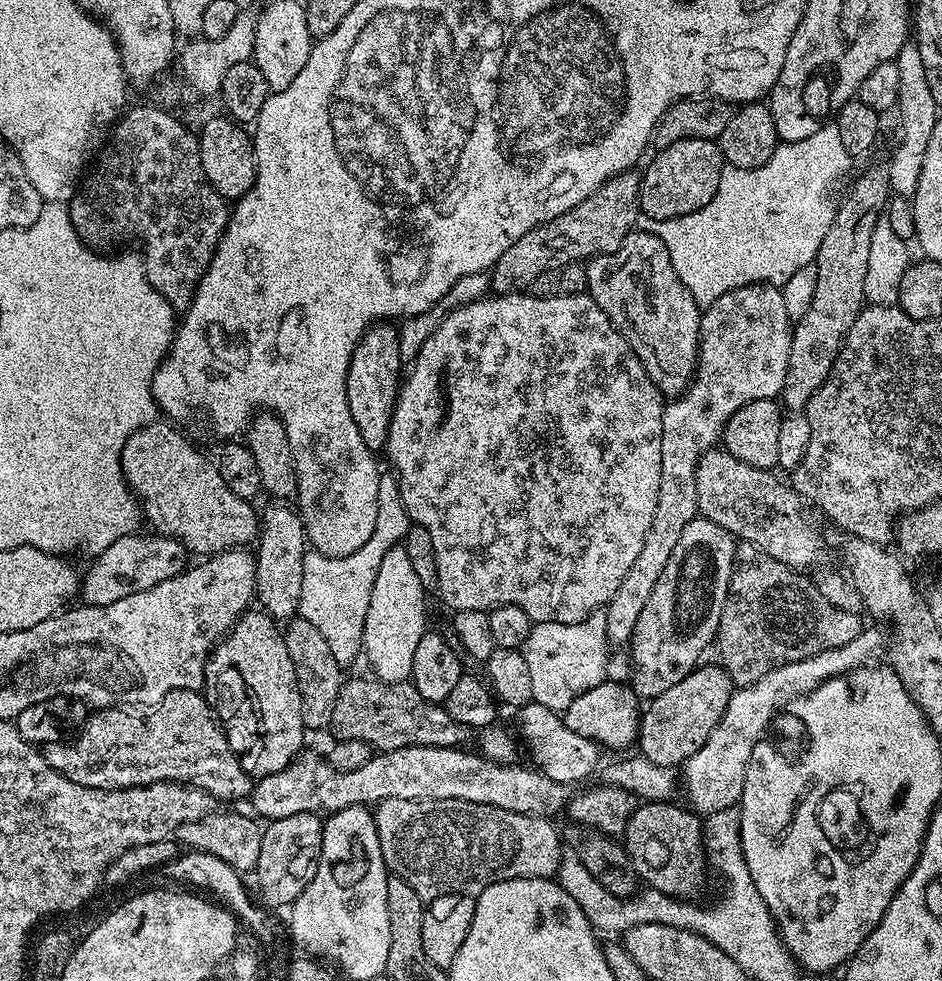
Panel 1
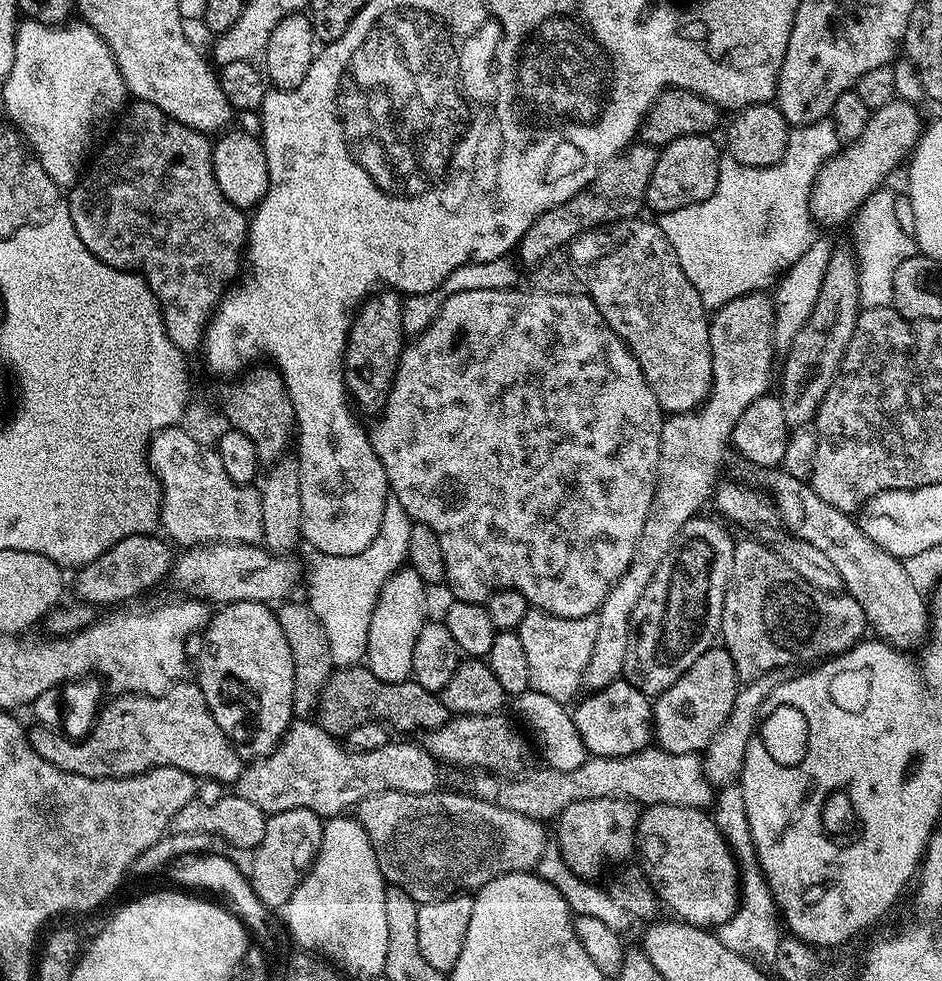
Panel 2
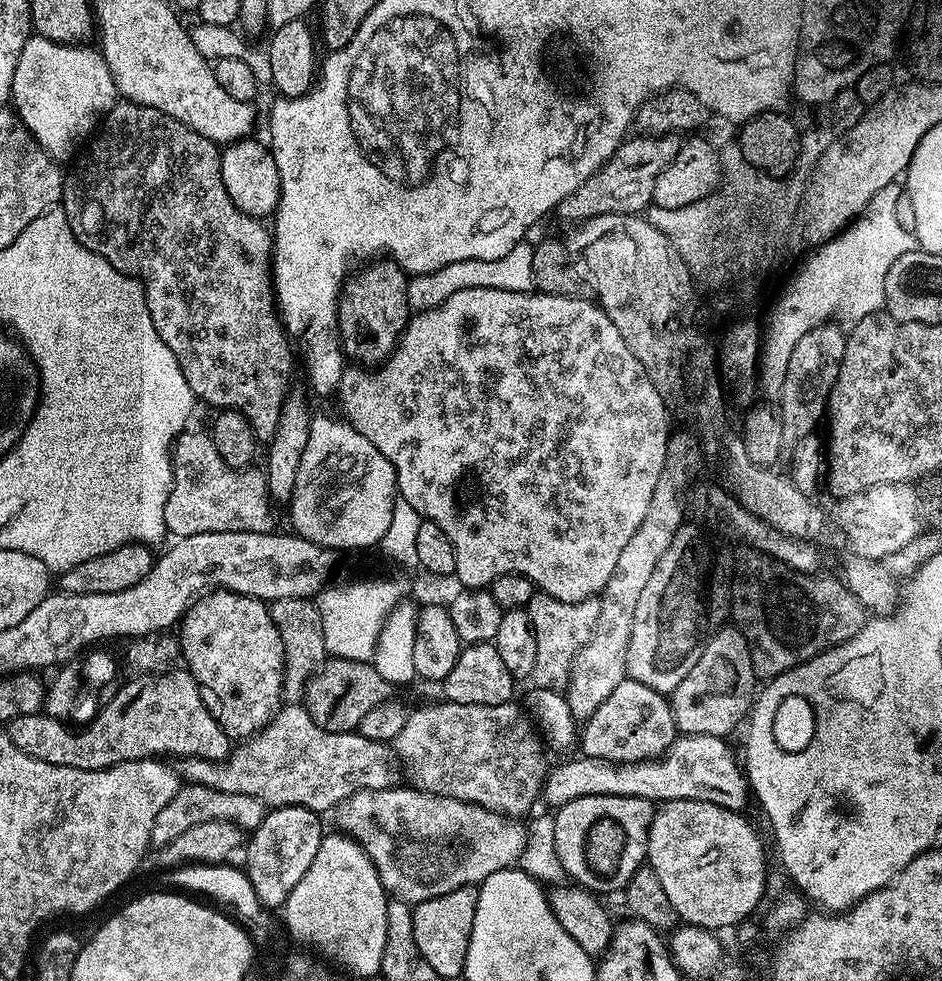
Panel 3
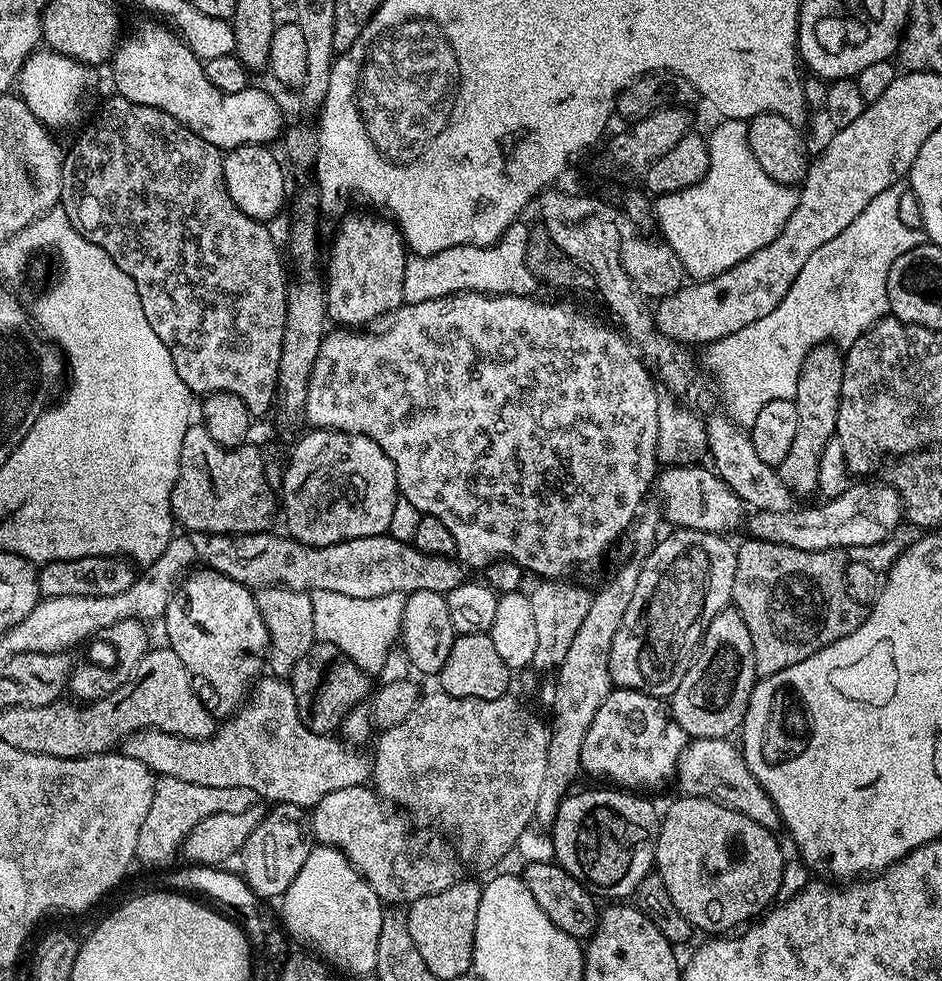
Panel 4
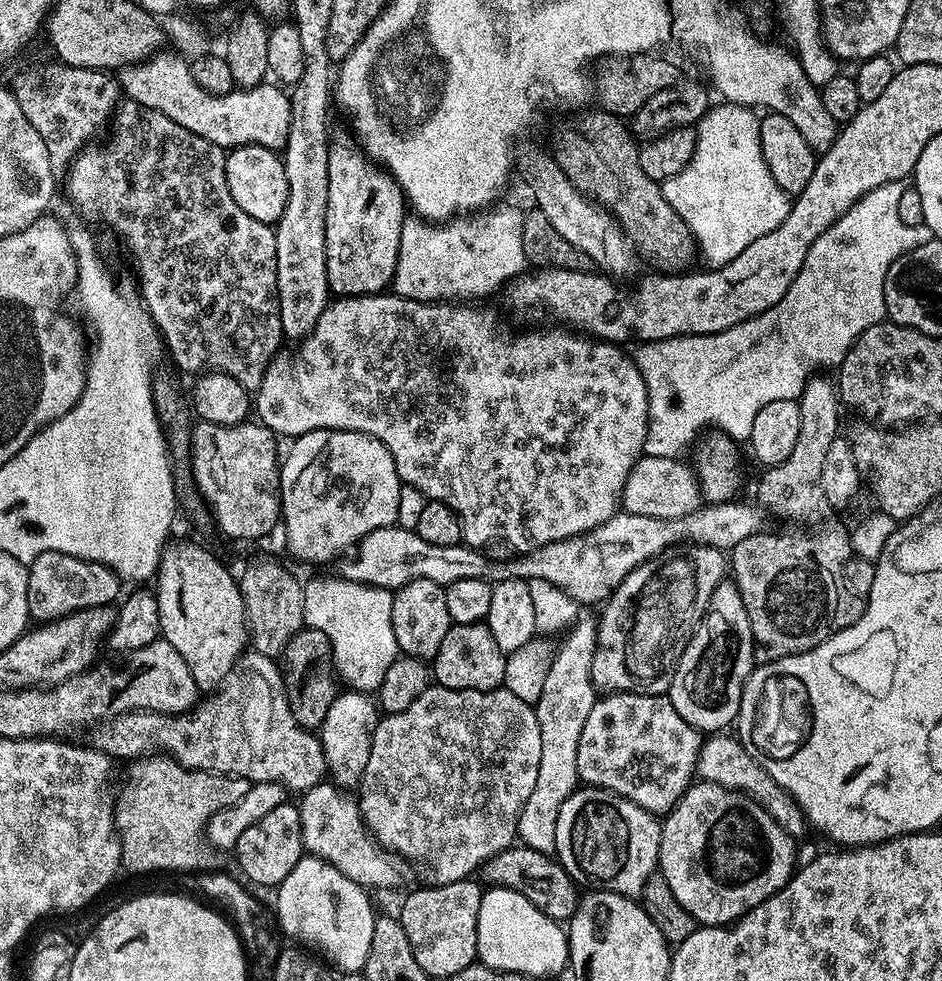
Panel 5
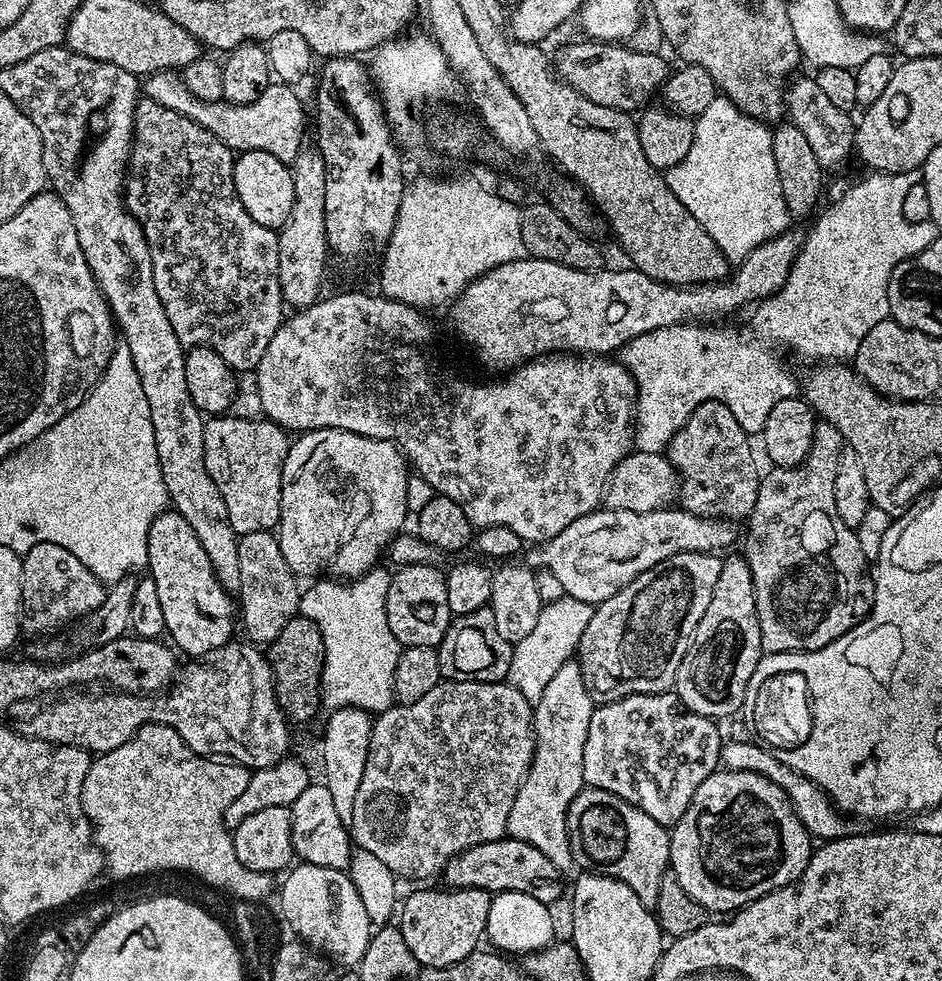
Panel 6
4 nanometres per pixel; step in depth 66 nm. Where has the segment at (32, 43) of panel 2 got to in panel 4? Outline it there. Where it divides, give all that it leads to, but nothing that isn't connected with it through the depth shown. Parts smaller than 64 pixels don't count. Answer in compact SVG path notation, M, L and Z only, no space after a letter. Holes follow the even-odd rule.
M37 50L25 60L23 68L20 69L18 95L26 102L34 118L44 123L45 128L64 128L80 116L80 99L84 96L84 87L92 80L88 72L91 72L89 65L79 64L69 56L51 50Z

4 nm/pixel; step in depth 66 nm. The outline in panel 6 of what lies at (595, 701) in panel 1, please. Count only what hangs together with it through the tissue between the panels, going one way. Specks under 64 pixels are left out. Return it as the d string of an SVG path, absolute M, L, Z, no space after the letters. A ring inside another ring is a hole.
M671 691L650 696L627 696L621 700L610 700L601 703L599 706L593 707L590 714L590 730L586 730L586 750L582 750L582 774L584 775L585 785L590 788L601 788L626 802L630 802L638 810L650 814L650 818L654 818L654 822L665 826L674 825L680 821L682 814L686 814L686 810L690 806L698 786L702 786L702 782L706 777L717 771L718 765L721 763L720 749L722 747L722 739L720 740L720 728L716 724L719 723L711 716L694 714Z

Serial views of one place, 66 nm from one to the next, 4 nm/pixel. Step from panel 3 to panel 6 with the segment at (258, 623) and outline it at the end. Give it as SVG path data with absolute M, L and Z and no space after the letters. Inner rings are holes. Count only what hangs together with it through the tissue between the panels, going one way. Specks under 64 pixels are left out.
M165 510L154 518L148 535L146 572L154 578L154 586L158 586L167 639L181 653L192 656L188 658L204 658L233 639L233 597L218 582L206 550L198 542L198 534L190 530L190 522L180 512Z

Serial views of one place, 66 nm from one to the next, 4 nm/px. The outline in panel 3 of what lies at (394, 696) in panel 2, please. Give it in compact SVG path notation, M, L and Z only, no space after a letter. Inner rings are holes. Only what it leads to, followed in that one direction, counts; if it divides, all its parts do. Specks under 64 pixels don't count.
M325 659L318 671L304 685L303 705L310 718L327 732L350 732L359 729L362 717L393 695L394 688L382 680L372 662L367 660Z

